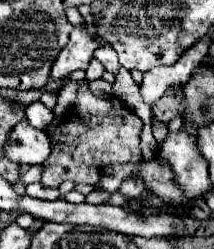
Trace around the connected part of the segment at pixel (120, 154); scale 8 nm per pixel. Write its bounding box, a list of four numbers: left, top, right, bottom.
[40,88,142,188]

